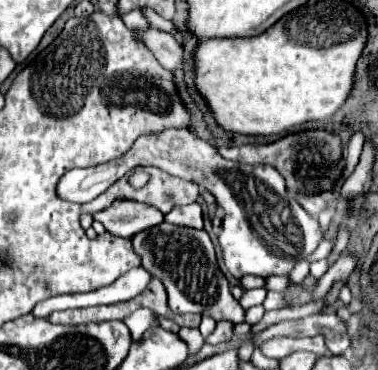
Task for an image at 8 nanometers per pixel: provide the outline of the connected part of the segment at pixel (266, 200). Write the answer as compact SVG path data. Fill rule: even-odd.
M164 130L156 136L140 136L116 162L84 170L70 170L64 174L58 184L58 194L70 202L90 202L102 194L104 188L136 166L156 166L172 176L194 180L216 196L218 204L224 208L218 242L228 272L238 280L246 274L256 274L262 278L272 274L288 274L292 266L298 260L308 258L322 240L318 220L308 216L296 198L288 194L286 182L278 170L266 164L248 166L226 160L206 140L190 134L190 130Z

